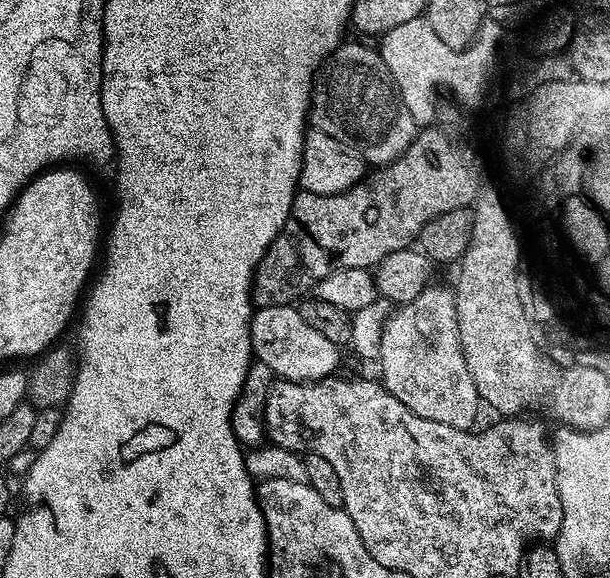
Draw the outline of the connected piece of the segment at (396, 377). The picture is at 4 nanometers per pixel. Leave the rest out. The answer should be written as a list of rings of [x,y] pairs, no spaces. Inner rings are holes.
[[[426,286],[412,302],[401,304],[387,318],[386,327],[382,330],[377,362],[382,363],[382,386],[392,393],[392,397],[408,405],[412,413],[452,427],[470,429],[475,426],[473,423],[478,415],[480,400],[476,385],[472,381],[472,373],[468,373],[468,365],[464,361],[454,308],[454,293],[449,286]]]

